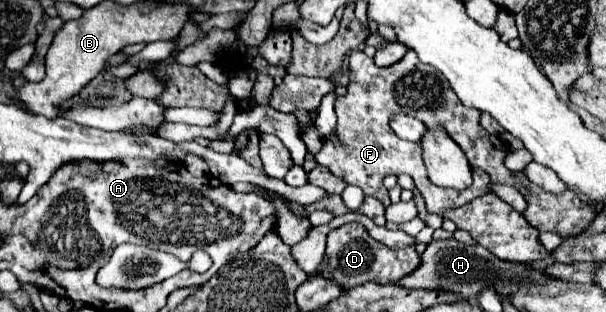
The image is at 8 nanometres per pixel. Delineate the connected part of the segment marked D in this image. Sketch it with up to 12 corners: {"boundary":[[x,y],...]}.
{"boundary":[[360,223],[330,231],[318,275],[346,289],[398,281],[420,265]]}

